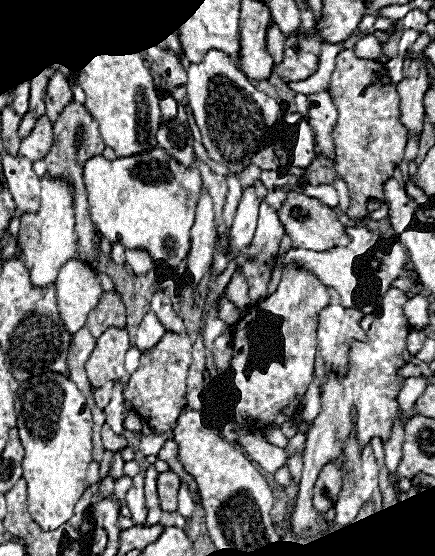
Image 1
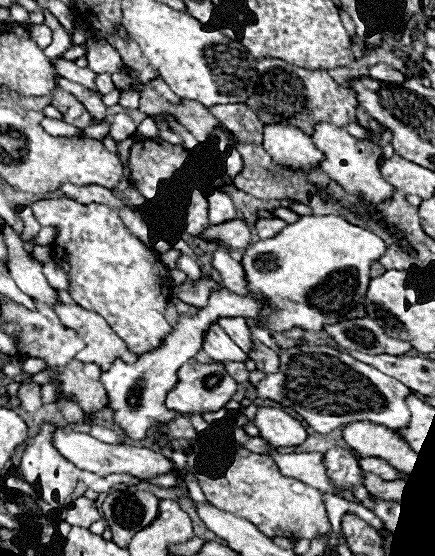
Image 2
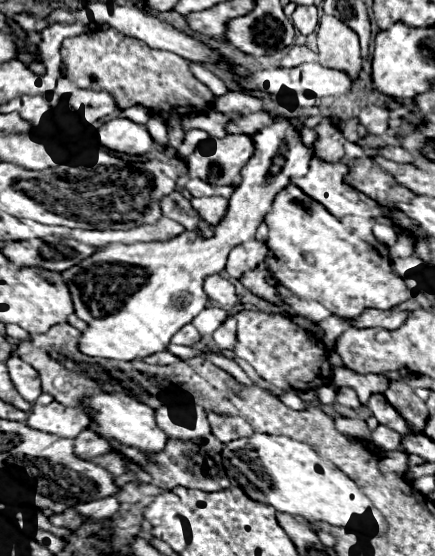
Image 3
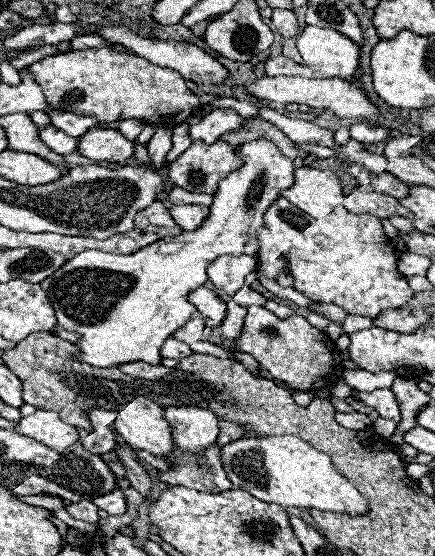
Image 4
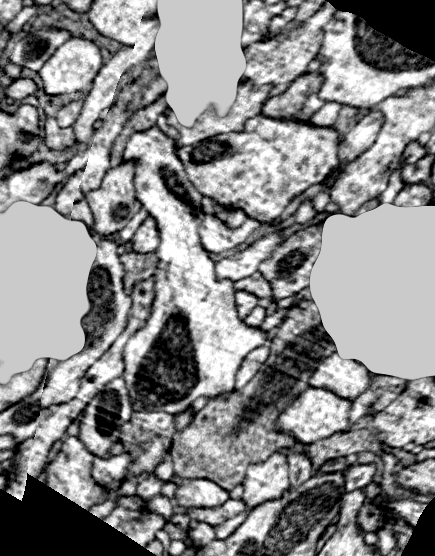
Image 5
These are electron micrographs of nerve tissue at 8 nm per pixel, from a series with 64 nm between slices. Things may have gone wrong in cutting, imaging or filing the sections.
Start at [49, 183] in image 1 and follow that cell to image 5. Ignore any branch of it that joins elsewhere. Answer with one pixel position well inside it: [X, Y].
[319, 414]

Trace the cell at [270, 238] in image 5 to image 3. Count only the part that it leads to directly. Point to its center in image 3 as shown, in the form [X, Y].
[215, 287]

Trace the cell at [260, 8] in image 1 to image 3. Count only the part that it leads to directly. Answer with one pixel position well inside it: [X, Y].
[35, 153]

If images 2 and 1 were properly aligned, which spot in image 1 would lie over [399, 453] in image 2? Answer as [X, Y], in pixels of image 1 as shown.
[247, 29]

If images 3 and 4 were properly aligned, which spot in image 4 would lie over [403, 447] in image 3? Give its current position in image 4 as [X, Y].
[397, 438]

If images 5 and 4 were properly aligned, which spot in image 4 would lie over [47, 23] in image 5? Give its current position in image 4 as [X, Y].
[351, 6]

